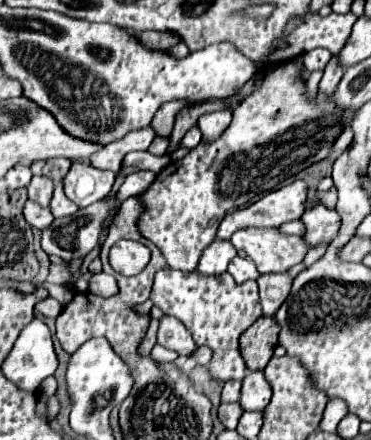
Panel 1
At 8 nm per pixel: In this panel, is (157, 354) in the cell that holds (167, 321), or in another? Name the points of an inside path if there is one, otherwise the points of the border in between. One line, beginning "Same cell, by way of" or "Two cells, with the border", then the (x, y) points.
Two cells, with the border (157, 343), (161, 344), (162, 346), (165, 346), (166, 348), (169, 348), (170, 350), (176, 351), (179, 355)

